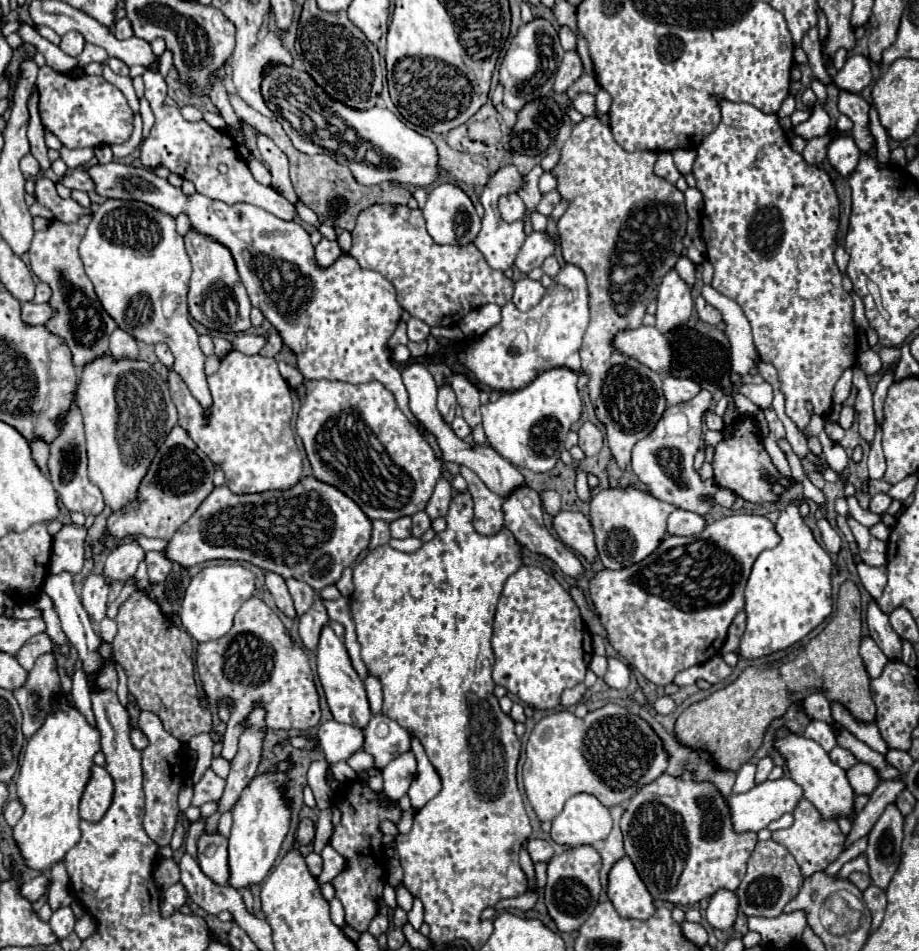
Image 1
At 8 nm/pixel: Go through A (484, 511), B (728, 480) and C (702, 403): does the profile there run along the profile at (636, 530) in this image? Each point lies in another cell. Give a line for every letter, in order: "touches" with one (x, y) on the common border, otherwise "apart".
A: apart
B: apart
C: touches (658, 498)

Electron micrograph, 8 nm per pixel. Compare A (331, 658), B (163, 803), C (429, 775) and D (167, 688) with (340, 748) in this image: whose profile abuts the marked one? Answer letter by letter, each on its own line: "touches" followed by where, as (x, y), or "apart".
A: touches (348, 724)
B: apart
C: apart
D: apart

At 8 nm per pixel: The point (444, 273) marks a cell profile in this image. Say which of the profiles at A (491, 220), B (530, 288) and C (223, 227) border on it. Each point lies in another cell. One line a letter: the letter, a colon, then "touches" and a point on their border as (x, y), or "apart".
A: touches (484, 258)
B: touches (513, 289)
C: touches (382, 276)

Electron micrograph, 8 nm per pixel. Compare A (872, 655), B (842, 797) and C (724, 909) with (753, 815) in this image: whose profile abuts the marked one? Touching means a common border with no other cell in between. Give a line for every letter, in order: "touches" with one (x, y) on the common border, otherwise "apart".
A: apart
B: touches (798, 784)
C: apart

